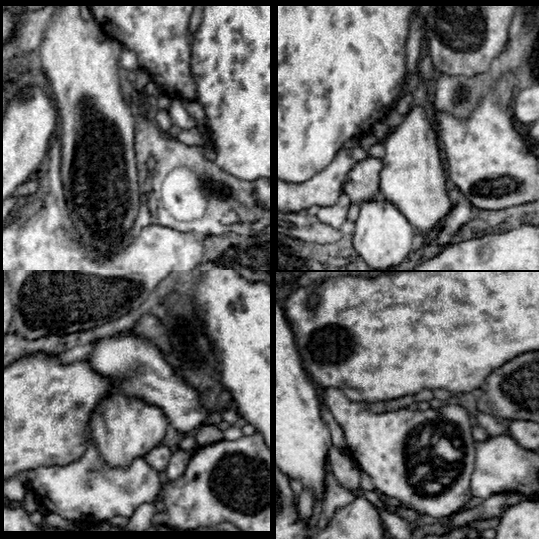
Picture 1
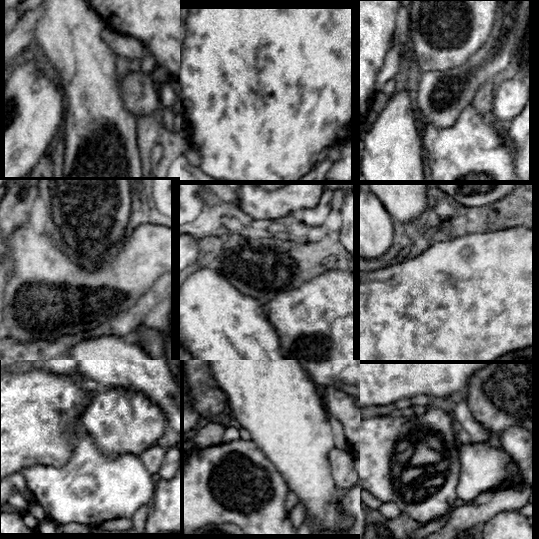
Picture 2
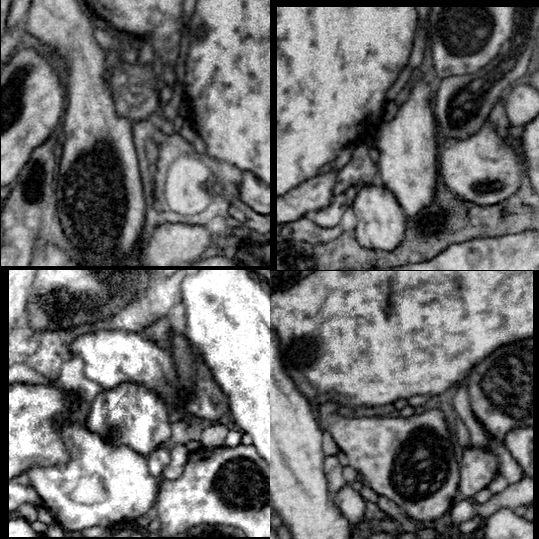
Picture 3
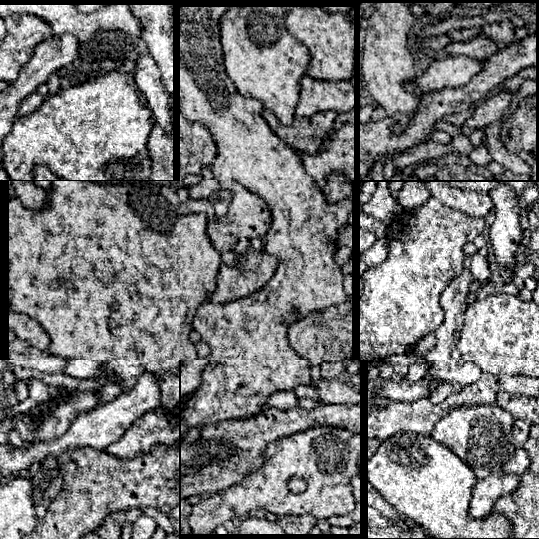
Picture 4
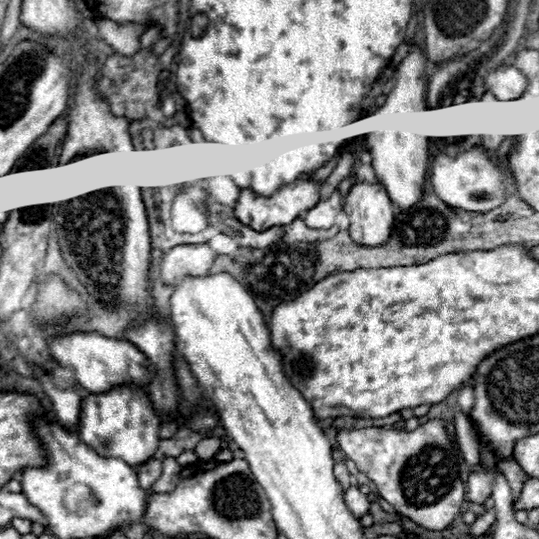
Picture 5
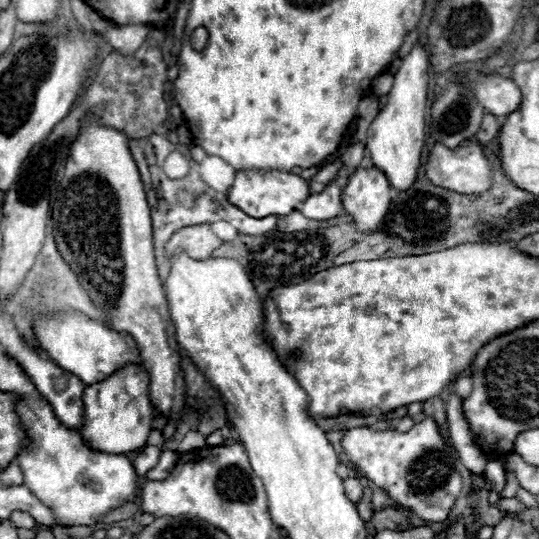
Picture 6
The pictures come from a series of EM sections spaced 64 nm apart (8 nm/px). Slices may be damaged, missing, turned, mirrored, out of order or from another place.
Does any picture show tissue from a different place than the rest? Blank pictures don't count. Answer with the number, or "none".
4

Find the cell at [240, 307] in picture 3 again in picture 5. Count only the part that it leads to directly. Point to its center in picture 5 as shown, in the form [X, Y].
[220, 333]

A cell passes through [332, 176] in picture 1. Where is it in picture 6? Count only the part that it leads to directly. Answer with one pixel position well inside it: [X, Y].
[257, 194]

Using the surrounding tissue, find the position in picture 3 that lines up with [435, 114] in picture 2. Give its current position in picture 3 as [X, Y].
[452, 119]

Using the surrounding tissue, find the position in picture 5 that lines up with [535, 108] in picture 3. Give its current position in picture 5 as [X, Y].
[526, 88]

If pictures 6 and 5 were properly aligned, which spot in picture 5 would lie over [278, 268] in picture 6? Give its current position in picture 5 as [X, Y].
[279, 280]

